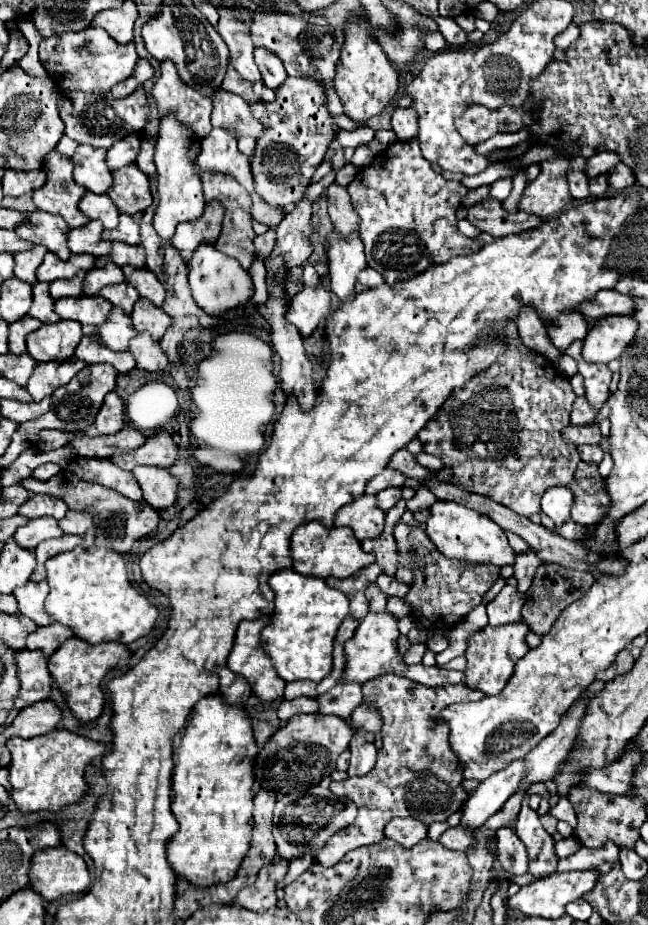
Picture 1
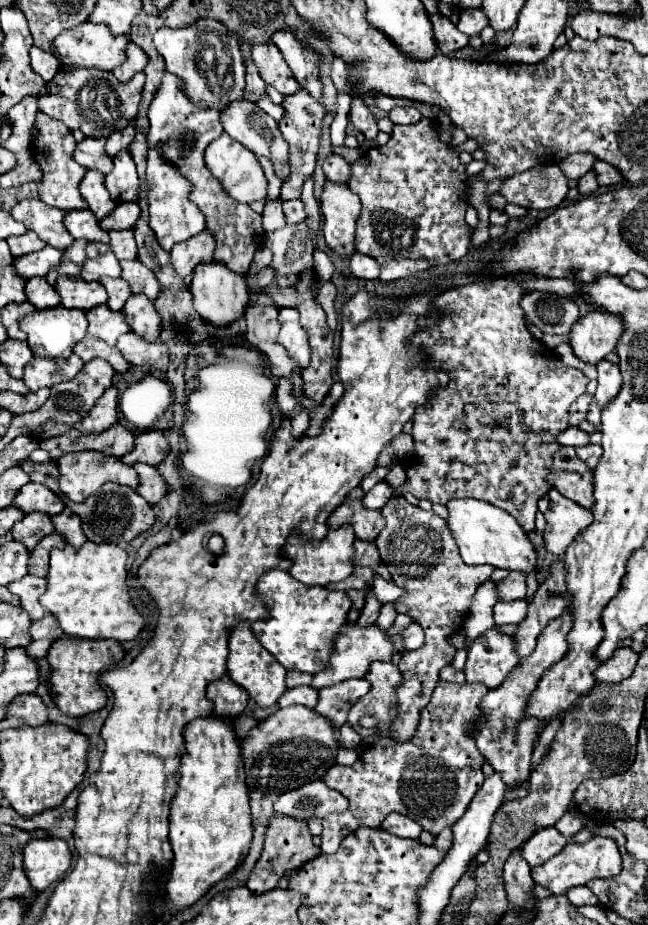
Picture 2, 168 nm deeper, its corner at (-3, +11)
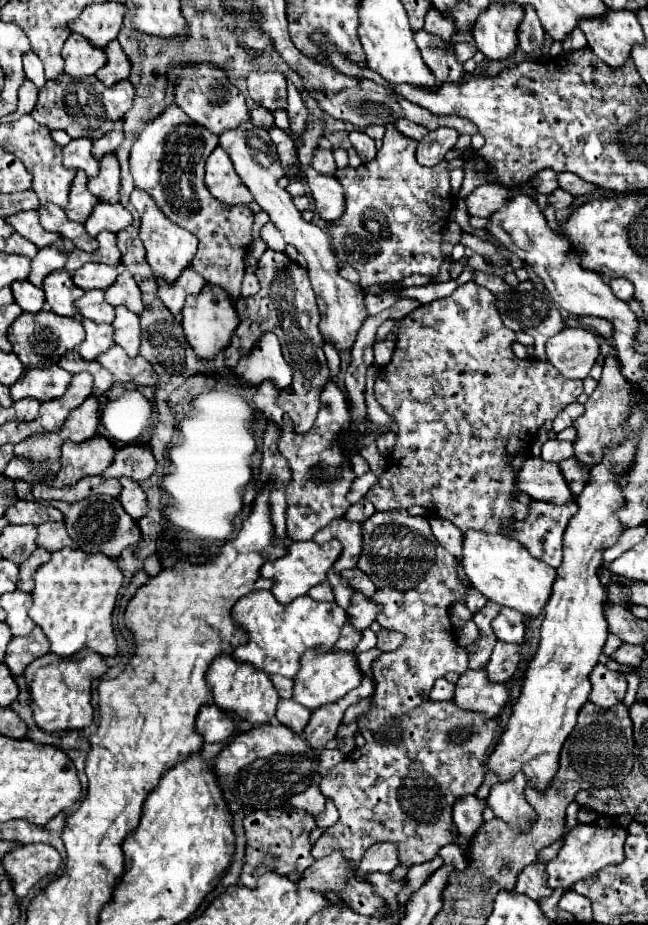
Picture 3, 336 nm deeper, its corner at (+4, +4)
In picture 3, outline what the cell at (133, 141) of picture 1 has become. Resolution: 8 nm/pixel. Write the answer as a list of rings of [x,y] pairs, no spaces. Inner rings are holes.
[[[118,127],[118,129],[112,129],[112,131],[106,133],[104,137],[96,139],[96,141],[94,141],[94,147],[92,147],[94,159],[102,161],[102,157],[108,155],[108,153],[114,153],[114,151],[122,145],[122,141],[124,141],[124,131],[122,131],[120,127]]]

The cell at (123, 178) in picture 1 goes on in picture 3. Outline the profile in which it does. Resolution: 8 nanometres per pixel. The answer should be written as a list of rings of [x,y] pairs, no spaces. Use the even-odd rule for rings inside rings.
[[[114,153],[100,161],[100,173],[90,179],[88,189],[102,203],[120,203],[120,165]]]

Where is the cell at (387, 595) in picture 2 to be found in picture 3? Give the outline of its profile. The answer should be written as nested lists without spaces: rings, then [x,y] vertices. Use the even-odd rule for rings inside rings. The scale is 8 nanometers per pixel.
[[[354,591],[352,603],[350,603],[350,607],[348,607],[348,615],[352,617],[352,625],[354,625],[356,629],[366,629],[366,627],[370,627],[370,625],[376,621],[378,611],[380,611],[380,607],[378,607],[374,601],[366,599],[366,595],[362,595],[360,591]]]

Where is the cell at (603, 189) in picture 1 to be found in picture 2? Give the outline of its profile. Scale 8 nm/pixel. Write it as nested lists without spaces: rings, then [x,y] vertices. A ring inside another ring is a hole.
[[[587,172],[585,176],[581,176],[581,178],[579,178],[579,184],[577,184],[577,190],[579,190],[579,194],[583,194],[583,196],[597,192],[597,190],[599,190],[599,184],[597,184],[597,180],[595,180],[595,174],[593,174],[593,172]]]

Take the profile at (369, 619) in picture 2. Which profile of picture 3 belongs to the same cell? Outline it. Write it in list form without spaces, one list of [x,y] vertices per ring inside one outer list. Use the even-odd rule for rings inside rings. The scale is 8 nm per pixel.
[[[350,619],[344,623],[342,627],[342,635],[338,639],[338,643],[334,645],[334,649],[342,649],[342,651],[354,651],[354,647],[358,645],[358,641],[362,639],[362,631],[358,631]]]

